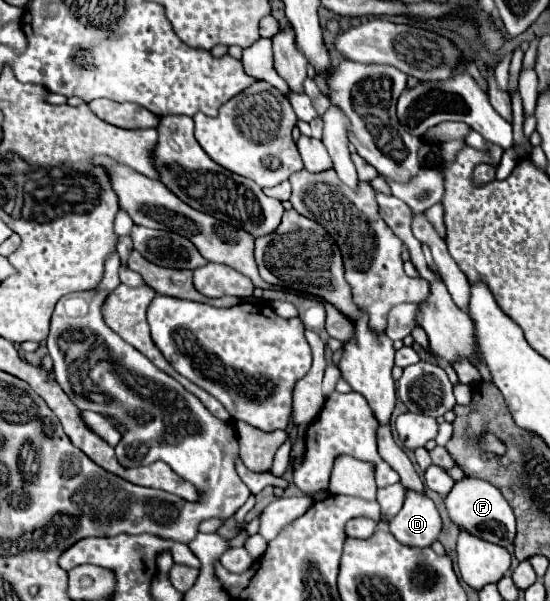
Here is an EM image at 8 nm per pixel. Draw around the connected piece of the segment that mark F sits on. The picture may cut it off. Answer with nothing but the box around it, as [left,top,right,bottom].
[445,477,515,547]

